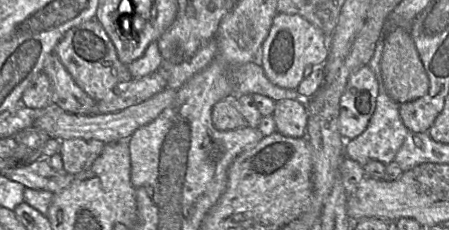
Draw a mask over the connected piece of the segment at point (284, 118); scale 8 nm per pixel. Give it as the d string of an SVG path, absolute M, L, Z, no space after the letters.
M282 99L276 101L273 112L276 131L286 137L306 138L308 106L304 101Z

